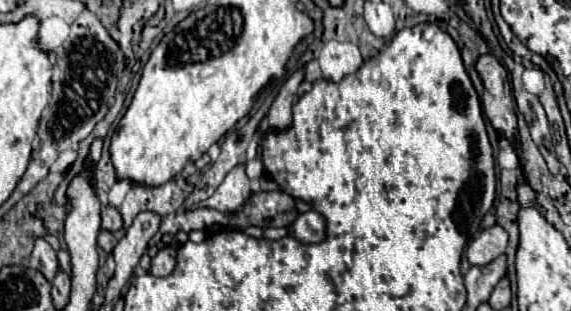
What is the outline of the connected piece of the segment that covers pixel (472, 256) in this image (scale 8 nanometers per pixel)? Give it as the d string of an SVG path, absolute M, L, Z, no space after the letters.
M498 224L482 230L478 238L474 238L468 248L466 248L466 256L470 264L476 266L486 266L492 260L496 260L508 246L508 234L504 232L504 228L500 228Z

